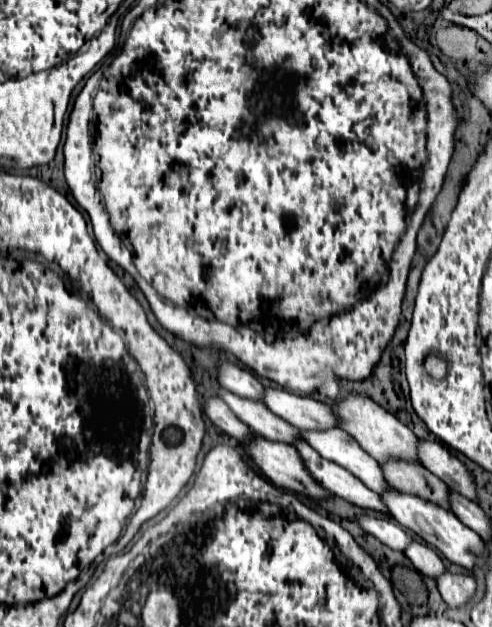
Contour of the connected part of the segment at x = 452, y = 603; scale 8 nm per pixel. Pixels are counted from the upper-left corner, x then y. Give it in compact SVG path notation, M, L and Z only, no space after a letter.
M448 571L446 575L438 577L438 589L448 607L458 609L476 593L476 581L470 575L454 575Z

